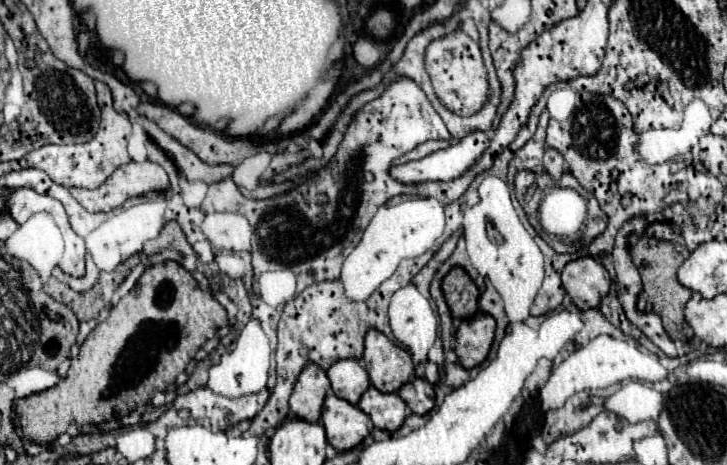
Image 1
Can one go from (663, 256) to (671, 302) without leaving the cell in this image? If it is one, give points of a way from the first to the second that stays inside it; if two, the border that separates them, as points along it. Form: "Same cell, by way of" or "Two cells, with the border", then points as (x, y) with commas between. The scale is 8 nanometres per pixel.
Same cell, by way of (661, 279)

